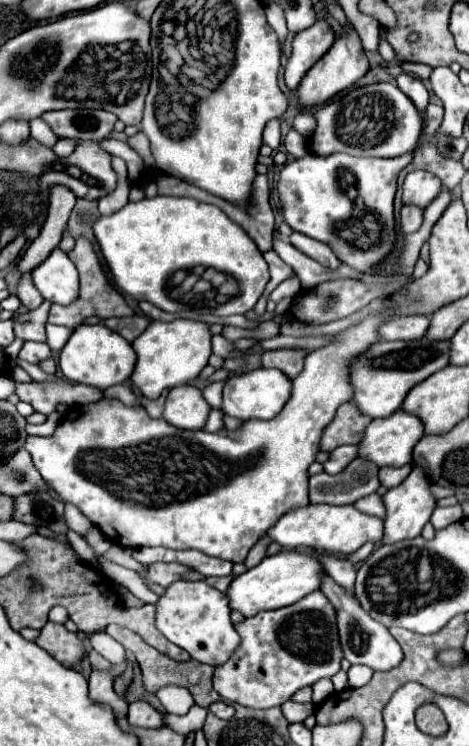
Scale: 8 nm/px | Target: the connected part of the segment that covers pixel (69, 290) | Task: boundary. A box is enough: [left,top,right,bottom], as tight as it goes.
[32,247,78,305]

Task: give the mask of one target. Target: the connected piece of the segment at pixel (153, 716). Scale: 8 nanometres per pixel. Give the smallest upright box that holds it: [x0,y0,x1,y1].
[128,701,162,729]

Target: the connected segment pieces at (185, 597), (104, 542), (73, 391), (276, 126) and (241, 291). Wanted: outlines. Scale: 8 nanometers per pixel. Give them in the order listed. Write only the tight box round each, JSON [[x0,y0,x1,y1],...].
[[156,581,240,665],[86,527,113,555],[14,379,104,415],[264,119,280,149],[94,195,270,313]]

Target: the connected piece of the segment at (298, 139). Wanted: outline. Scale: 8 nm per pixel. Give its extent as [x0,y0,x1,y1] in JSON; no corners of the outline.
[284,129,308,157]

